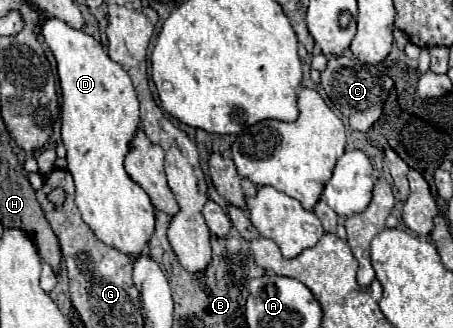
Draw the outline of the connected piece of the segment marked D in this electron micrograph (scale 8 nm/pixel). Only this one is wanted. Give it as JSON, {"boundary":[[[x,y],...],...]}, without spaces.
{"boundary":[[[50,18],[42,26],[44,40],[52,50],[56,64],[58,64],[58,78],[62,88],[62,142],[66,146],[66,160],[68,172],[74,178],[76,186],[76,206],[82,214],[82,220],[92,228],[96,238],[106,246],[112,246],[132,258],[138,258],[146,244],[150,242],[154,228],[156,228],[156,210],[148,198],[148,194],[128,178],[124,170],[124,158],[132,148],[132,138],[140,126],[140,112],[138,112],[138,98],[132,86],[128,72],[108,58],[102,50],[100,42],[88,36],[82,30],[74,30],[62,20]]]}

